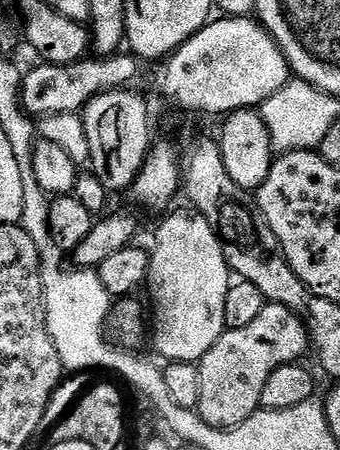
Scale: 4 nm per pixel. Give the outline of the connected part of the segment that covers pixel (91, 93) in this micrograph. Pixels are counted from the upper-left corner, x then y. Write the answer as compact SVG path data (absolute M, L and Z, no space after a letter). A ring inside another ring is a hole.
M117 53L109 57L85 57L70 65L54 65L41 62L32 72L24 75L24 84L20 94L20 102L24 104L25 111L33 117L47 115L64 115L83 112L84 106L94 97L107 91L119 91L133 86L132 82L140 75L141 60L131 53Z

